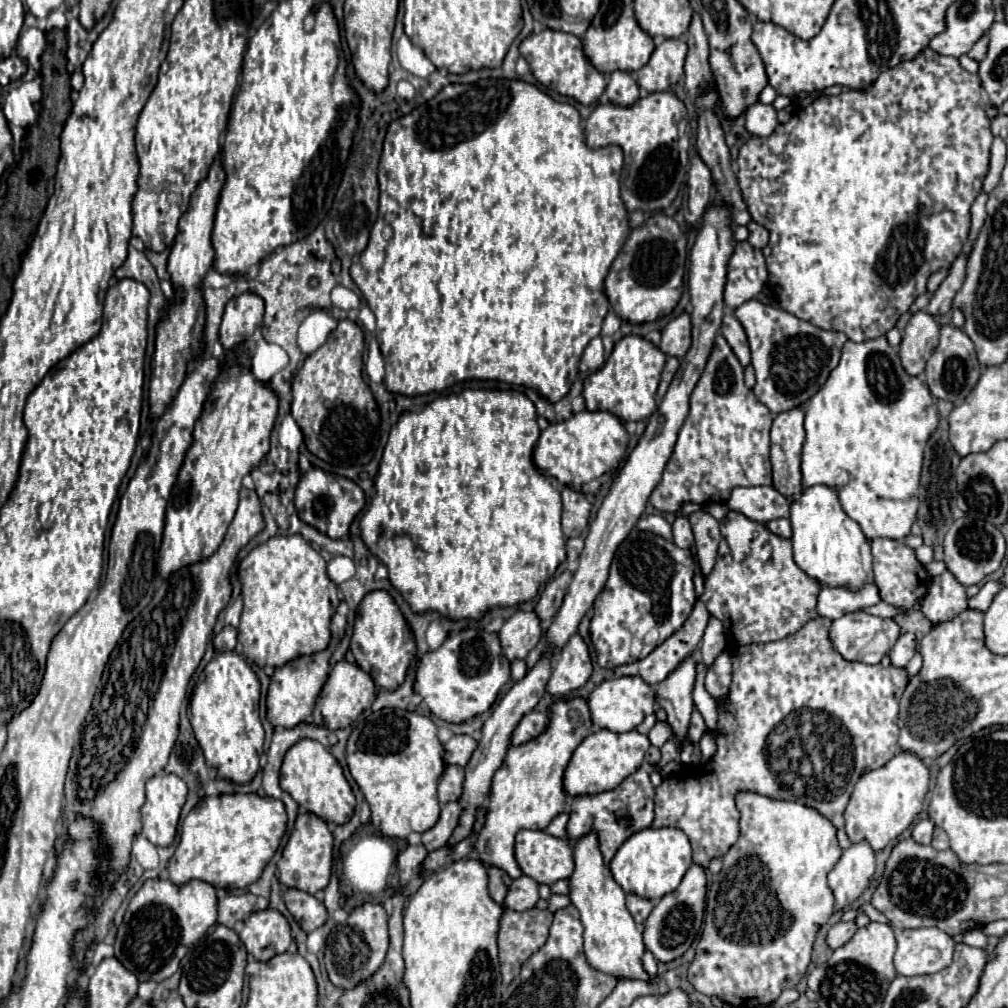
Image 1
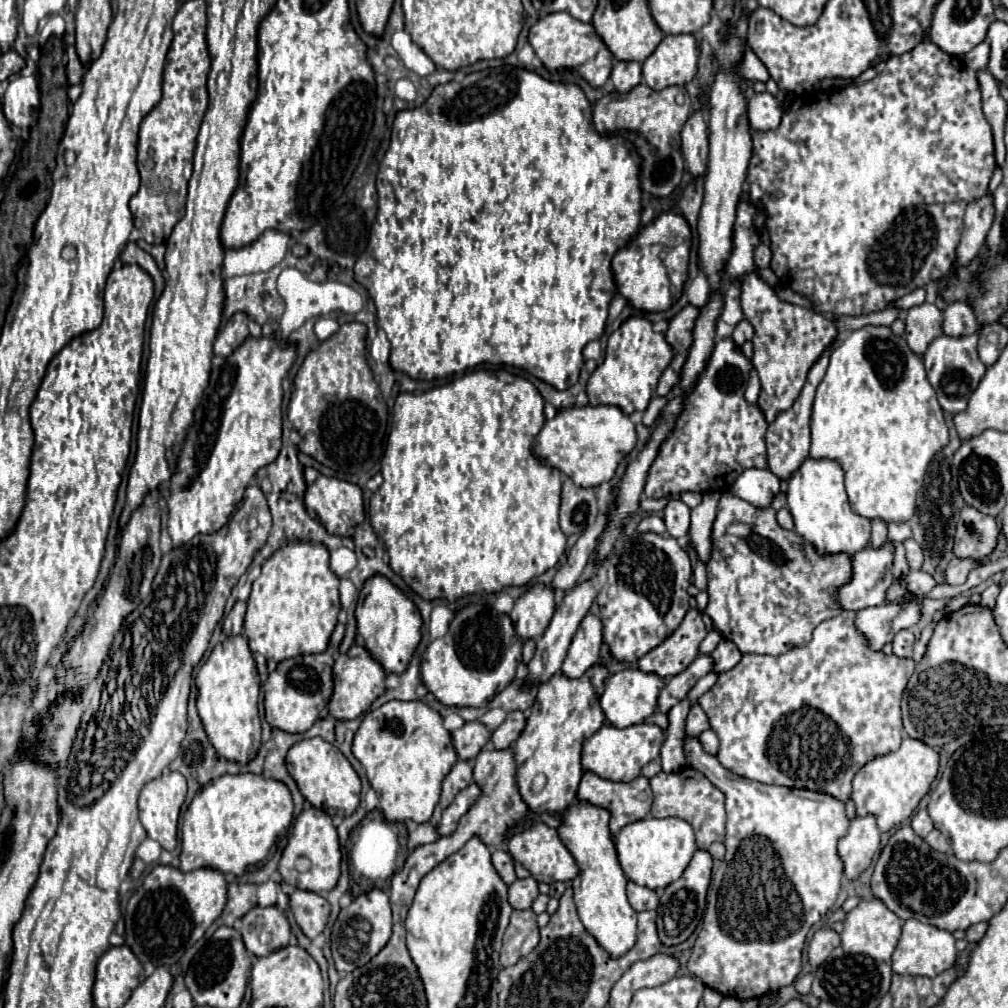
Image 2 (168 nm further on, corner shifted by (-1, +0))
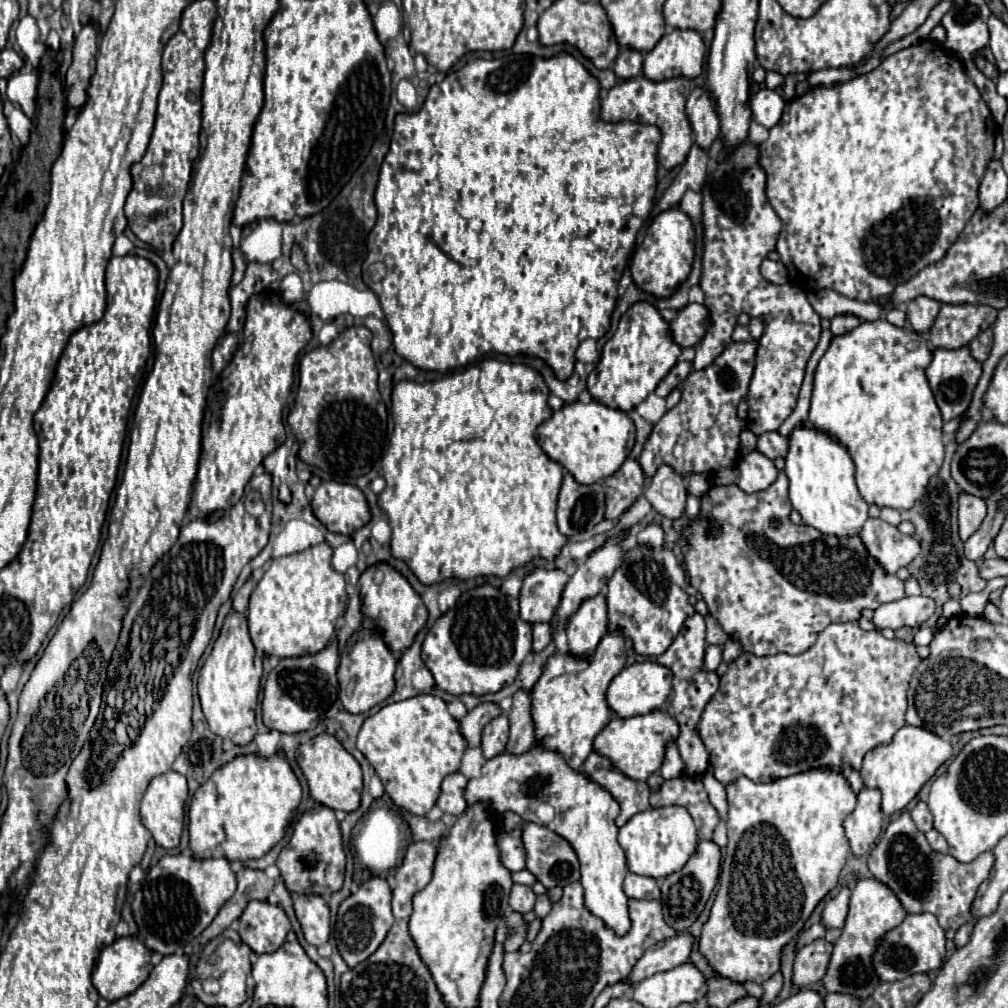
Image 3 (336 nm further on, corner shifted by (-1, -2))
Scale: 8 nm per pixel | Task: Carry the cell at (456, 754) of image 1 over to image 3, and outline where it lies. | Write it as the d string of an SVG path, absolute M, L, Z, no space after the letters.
M483 702L475 706L463 720L461 720L461 732L467 738L471 748L481 746L481 732L483 728L501 714L501 708L493 702Z

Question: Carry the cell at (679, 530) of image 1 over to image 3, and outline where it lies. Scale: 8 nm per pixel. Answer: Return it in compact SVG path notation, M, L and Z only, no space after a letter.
M669 464L659 466L645 488L645 498L651 502L651 506L671 520L683 514L685 494L687 490L683 478Z

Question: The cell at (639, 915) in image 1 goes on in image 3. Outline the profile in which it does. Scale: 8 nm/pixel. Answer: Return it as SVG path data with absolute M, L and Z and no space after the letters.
M629 872L629 874L625 876L623 892L625 892L629 898L639 898L639 900L657 900L657 898L661 896L655 878L639 876L639 874L633 874L633 872Z

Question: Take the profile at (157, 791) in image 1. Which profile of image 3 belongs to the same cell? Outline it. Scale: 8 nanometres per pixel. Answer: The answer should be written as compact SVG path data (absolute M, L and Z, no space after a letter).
M175 770L155 776L141 800L143 826L151 832L155 842L167 850L179 846L179 838L183 832L183 820L185 820L185 802L187 802L187 780L183 778L183 774L179 774Z

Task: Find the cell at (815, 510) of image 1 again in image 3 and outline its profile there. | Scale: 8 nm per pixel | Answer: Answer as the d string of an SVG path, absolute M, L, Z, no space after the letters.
M809 424L793 428L785 456L785 472L789 476L791 504L807 526L815 526L817 530L823 530L823 534L835 536L861 532L863 522L869 518L869 504L861 498L855 486L855 464L841 442Z

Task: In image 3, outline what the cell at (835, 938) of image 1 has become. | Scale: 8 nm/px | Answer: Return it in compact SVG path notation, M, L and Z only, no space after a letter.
M823 938L803 946L797 952L793 962L793 976L791 976L793 986L801 988L801 986L809 986L823 980L829 966L831 950L833 950L833 944L829 944Z

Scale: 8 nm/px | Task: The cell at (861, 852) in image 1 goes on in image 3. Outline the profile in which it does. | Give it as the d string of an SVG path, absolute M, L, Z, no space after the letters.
M865 786L857 796L855 810L845 820L845 834L855 856L861 856L871 850L871 844L877 840L881 832L881 824L881 792L879 788Z

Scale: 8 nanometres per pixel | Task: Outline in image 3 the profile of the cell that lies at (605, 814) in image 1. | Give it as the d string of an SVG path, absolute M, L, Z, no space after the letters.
M595 750L587 756L583 772L601 786L605 786L619 802L621 814L617 818L617 826L623 826L631 816L649 808L649 786L621 774L605 756L597 754Z

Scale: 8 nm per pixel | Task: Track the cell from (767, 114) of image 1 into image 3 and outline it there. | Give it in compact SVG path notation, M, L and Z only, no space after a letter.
M761 88L753 98L751 98L751 112L753 112L753 120L771 128L779 122L781 114L785 108L785 100L779 92L769 90L769 88Z

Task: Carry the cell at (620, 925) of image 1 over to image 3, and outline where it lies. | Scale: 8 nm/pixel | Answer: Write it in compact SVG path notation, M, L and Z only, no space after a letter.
M533 744L523 754L501 752L495 758L487 760L481 768L481 776L469 780L465 790L467 804L483 800L495 812L515 812L523 818L523 822L537 822L535 814L539 804L549 804L555 810L555 818L547 824L549 830L571 842L573 850L581 862L581 884L585 888L585 906L601 918L609 928L617 934L627 934L631 928L631 920L627 914L627 896L623 892L623 878L629 872L625 862L625 852L617 842L617 824L619 804L611 796L607 788L593 782L585 772L573 770L565 758L547 750L541 744Z

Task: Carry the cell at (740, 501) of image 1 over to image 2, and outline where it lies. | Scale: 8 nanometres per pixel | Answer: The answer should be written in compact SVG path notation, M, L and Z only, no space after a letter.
M749 468L735 480L731 494L757 508L771 508L773 498L779 494L779 478L771 474L769 468Z

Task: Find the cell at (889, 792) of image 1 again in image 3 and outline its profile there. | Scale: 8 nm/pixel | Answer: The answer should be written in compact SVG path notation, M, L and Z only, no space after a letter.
M903 726L895 732L889 744L879 744L869 750L863 758L861 776L865 786L875 786L883 794L881 808L885 814L893 814L903 810L921 790L921 786L935 774L935 770L953 754L951 742L941 736L919 728L919 726Z

